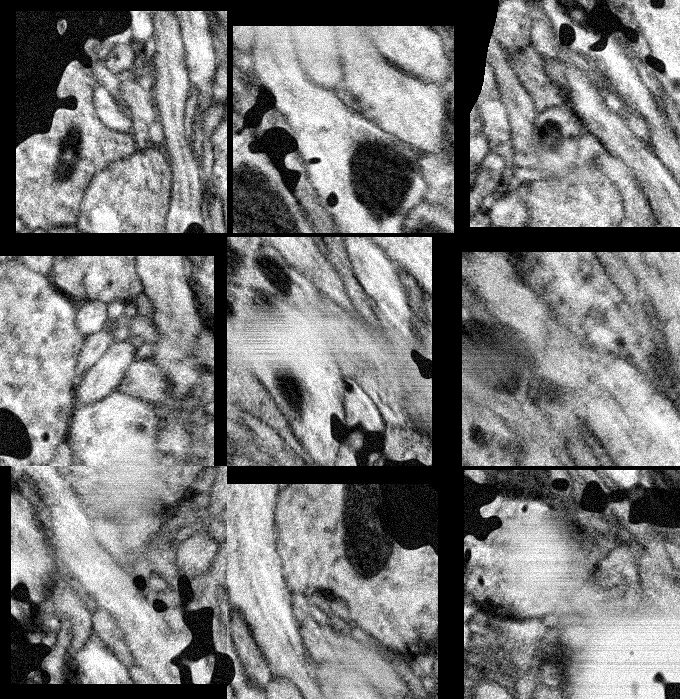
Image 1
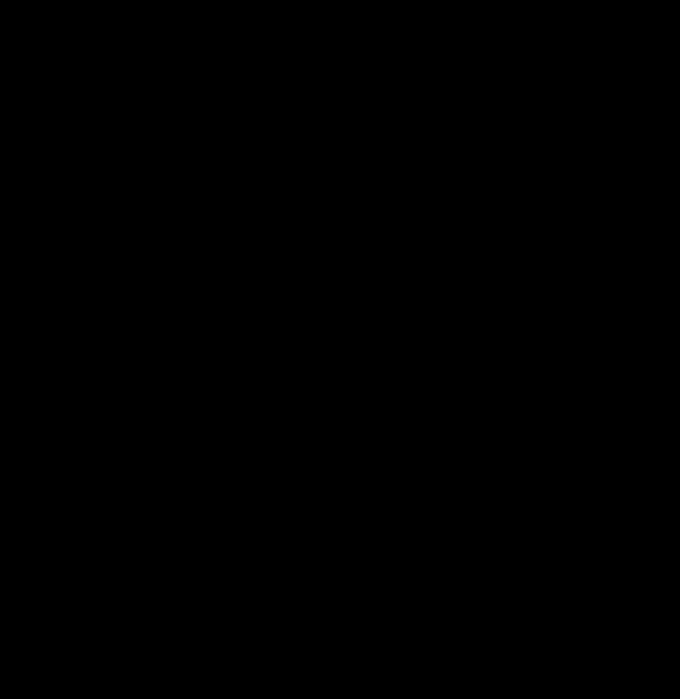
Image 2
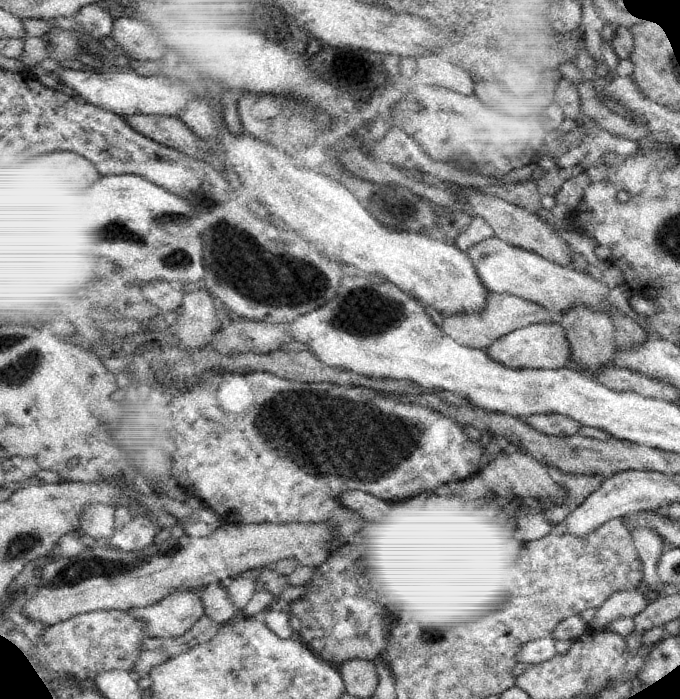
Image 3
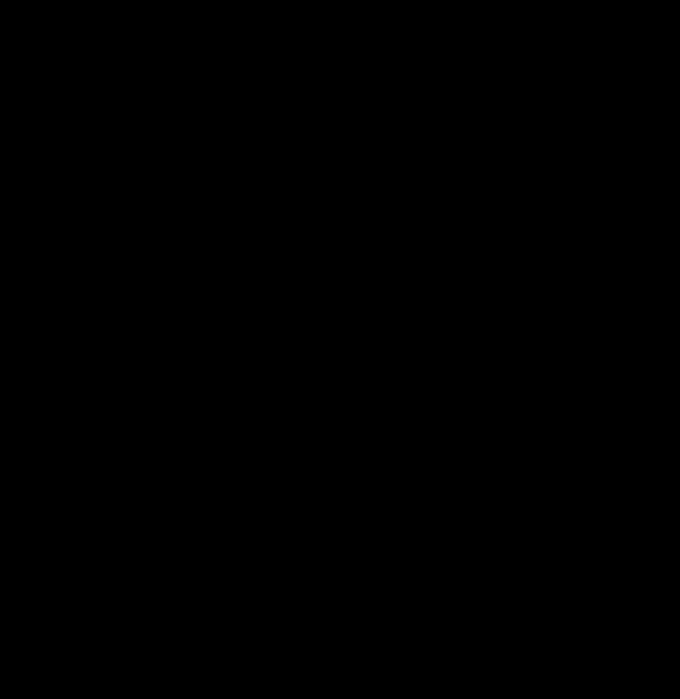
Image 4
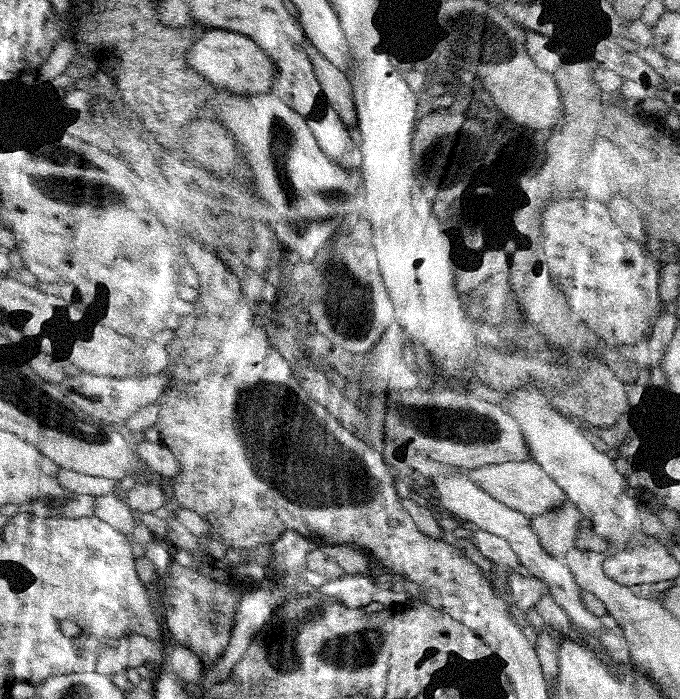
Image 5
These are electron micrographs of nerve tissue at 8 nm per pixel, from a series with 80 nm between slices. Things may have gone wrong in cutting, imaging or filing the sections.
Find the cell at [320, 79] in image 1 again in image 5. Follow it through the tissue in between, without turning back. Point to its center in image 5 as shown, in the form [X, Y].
[520, 488]

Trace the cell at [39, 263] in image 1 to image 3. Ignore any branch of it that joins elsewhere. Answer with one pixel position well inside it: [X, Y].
[361, 678]

